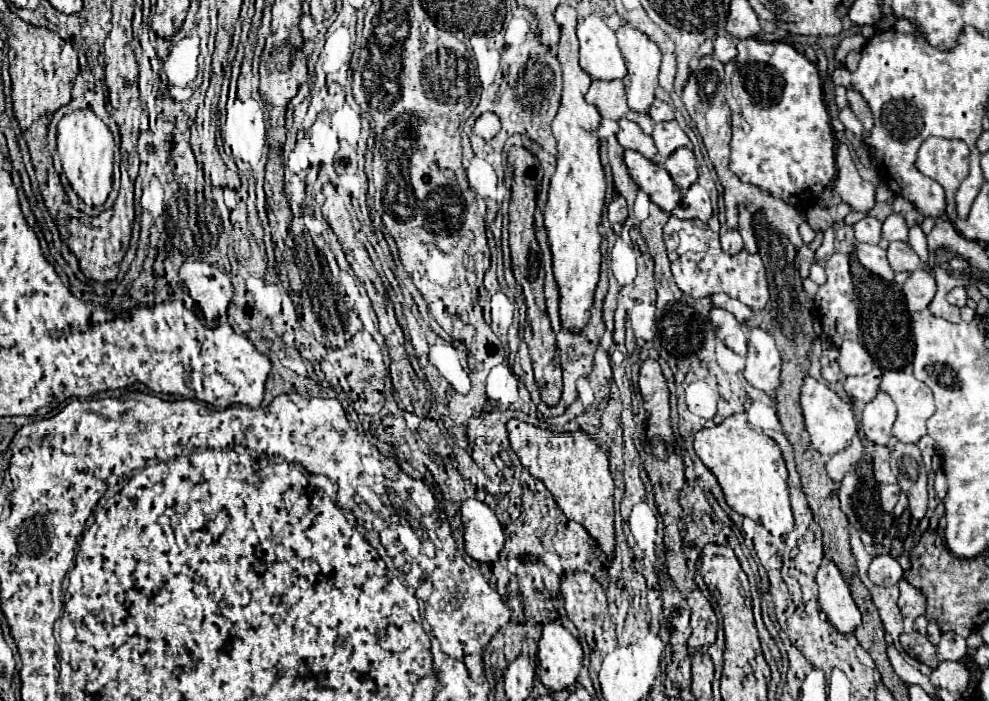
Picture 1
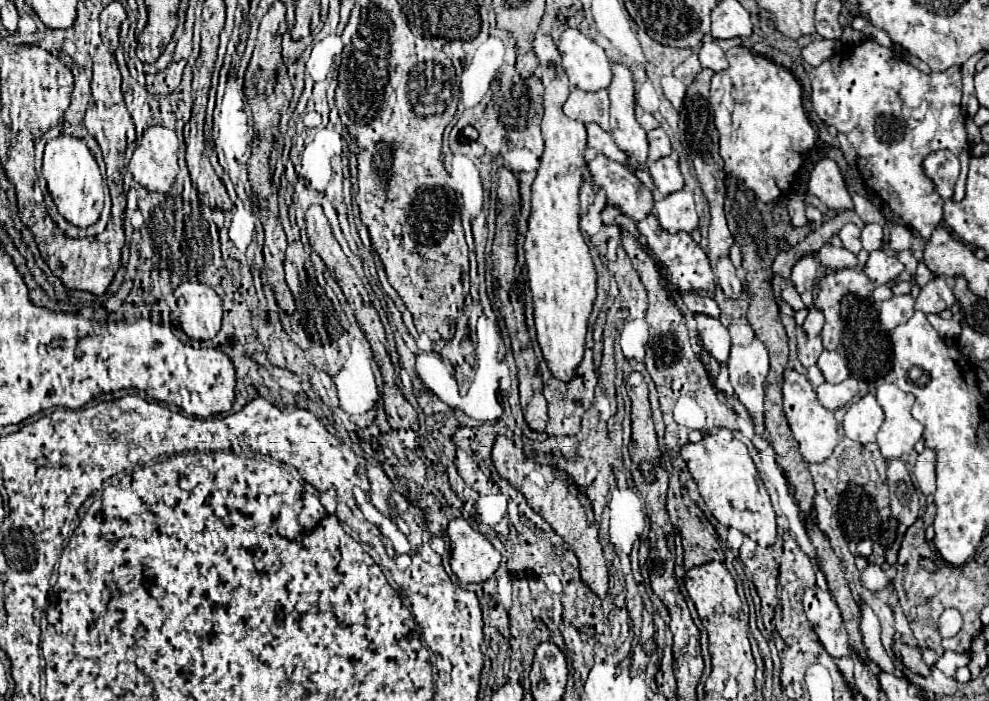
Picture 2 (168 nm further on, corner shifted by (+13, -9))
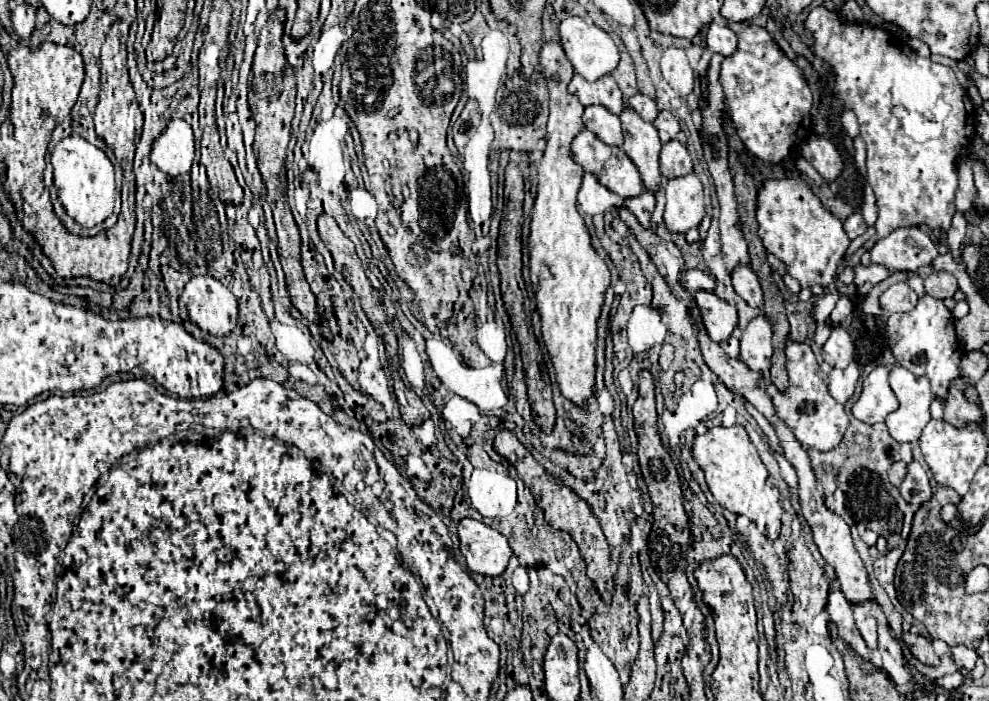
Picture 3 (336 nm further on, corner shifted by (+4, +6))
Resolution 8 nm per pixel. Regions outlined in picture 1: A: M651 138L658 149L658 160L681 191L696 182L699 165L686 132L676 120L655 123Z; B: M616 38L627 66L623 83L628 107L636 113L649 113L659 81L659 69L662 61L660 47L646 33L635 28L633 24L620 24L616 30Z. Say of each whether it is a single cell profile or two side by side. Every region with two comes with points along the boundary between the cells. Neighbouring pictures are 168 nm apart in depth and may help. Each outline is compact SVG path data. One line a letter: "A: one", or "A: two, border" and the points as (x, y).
A: two, border (689, 146), (680, 147), (667, 158), (661, 160)
B: one

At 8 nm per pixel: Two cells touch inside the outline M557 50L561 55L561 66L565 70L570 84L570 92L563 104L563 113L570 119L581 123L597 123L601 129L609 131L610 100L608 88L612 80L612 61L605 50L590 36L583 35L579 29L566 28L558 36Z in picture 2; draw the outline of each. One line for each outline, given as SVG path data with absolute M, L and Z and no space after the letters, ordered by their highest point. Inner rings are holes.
M566 28L558 36L556 45L570 88L587 92L609 88L612 61L593 38L583 35L579 29Z
M570 88L567 101L563 104L563 113L585 126L597 123L601 129L609 131L611 103L608 93L608 88L594 92Z

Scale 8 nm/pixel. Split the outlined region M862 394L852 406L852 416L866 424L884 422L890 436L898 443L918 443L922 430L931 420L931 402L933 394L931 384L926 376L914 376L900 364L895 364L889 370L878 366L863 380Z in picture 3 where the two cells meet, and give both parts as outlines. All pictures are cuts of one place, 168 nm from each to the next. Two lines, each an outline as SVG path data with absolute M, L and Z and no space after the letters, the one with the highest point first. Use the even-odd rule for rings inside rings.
M897 363L889 370L889 383L899 402L899 408L886 417L887 430L898 443L918 443L922 430L931 420L931 402L933 401L931 384L926 376L914 376L910 370L906 370Z
M879 365L863 382L862 394L852 406L852 416L866 424L884 422L890 412L899 408L896 395L890 388L889 368Z

